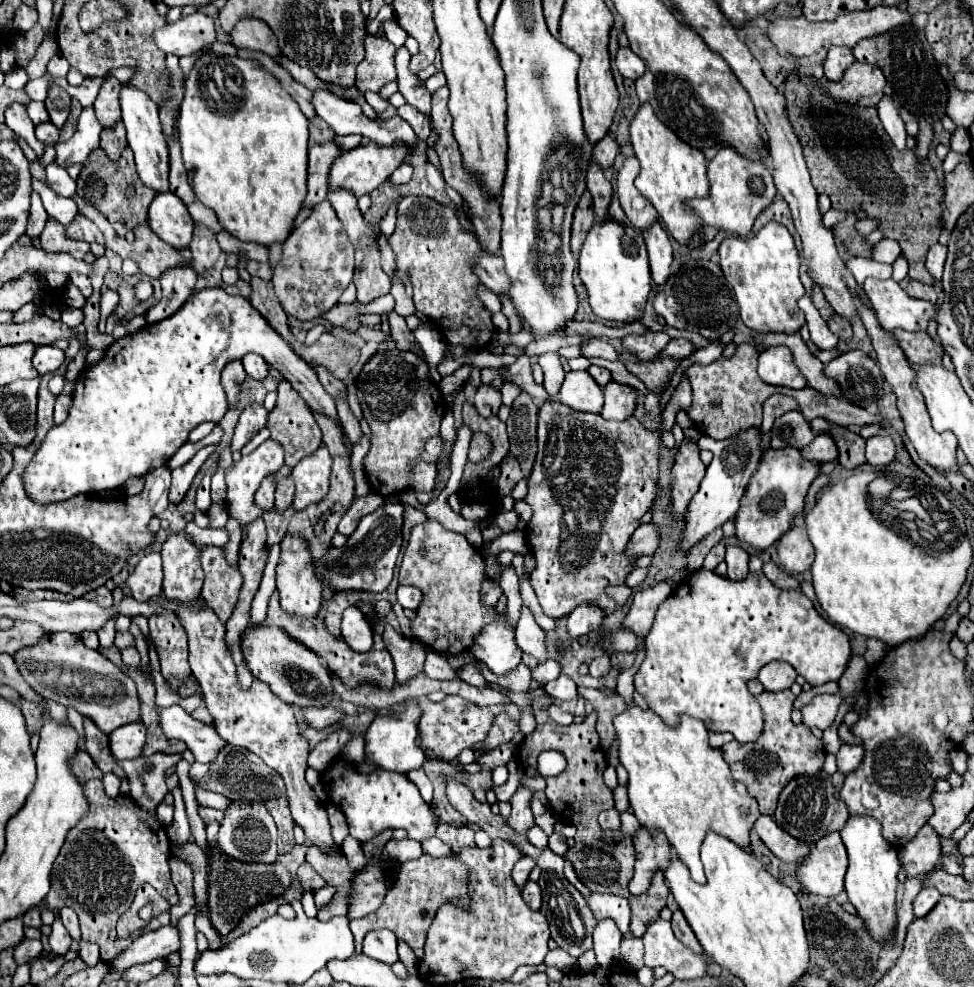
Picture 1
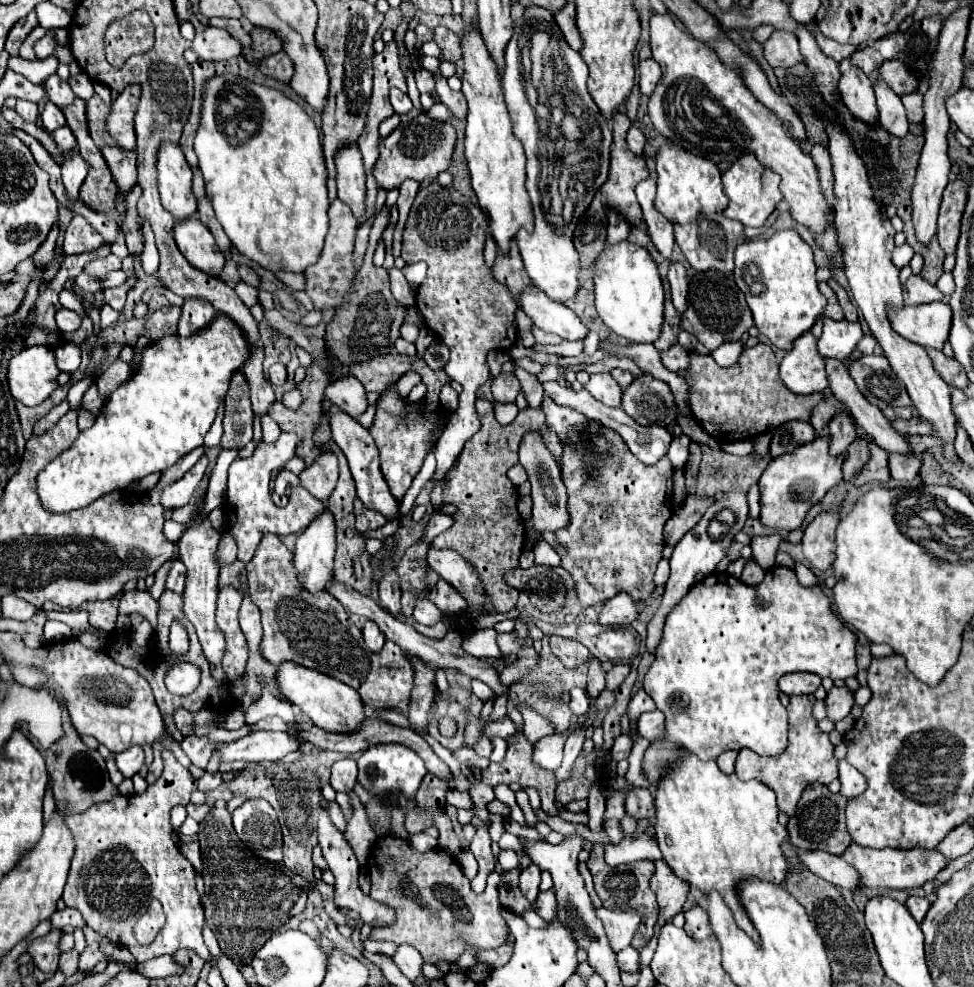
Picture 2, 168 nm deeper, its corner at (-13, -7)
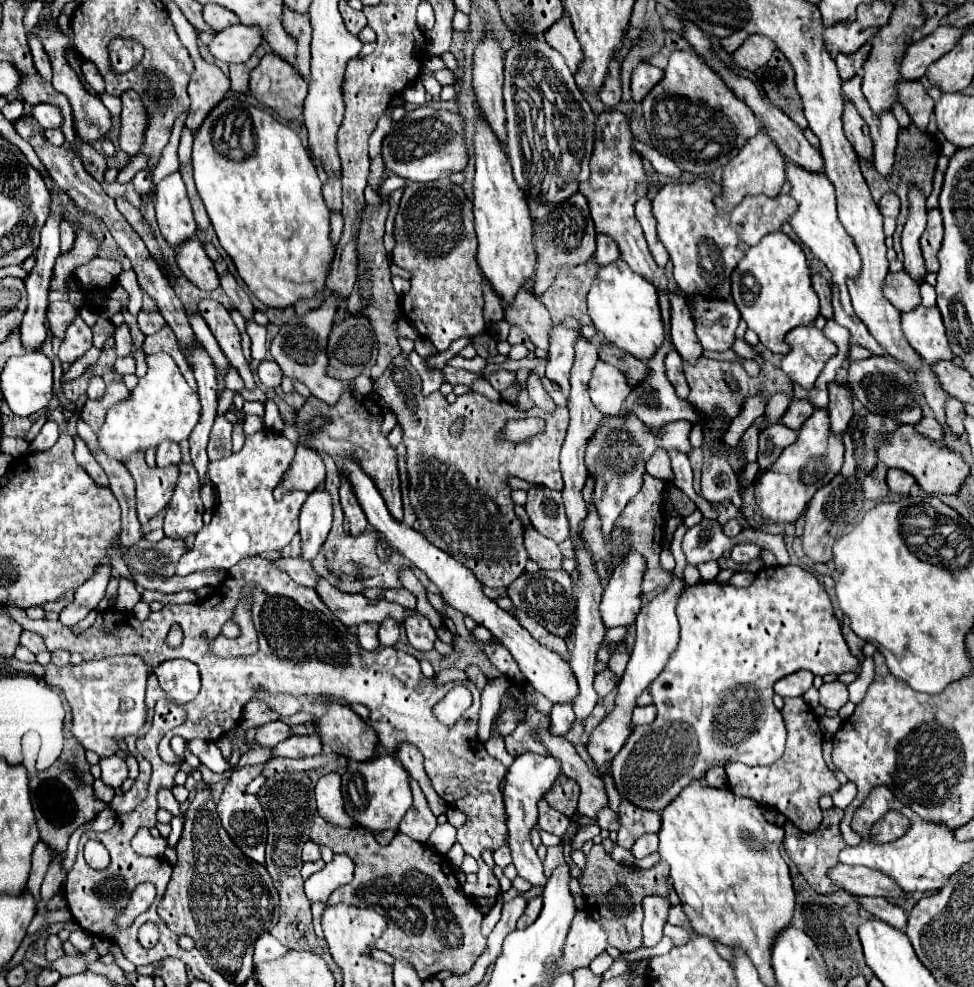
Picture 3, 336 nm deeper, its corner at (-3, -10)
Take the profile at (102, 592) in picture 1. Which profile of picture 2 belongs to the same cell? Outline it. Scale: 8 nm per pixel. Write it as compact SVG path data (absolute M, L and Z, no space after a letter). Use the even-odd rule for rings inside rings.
M118 597L102 601L84 602L80 609L89 613L89 623L95 628L102 629L106 632L112 632L115 628L118 616Z

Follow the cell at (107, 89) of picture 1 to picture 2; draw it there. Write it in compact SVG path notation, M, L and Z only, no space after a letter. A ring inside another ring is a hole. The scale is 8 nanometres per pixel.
M131 84L125 88L123 94L113 102L111 116L107 118L107 128L111 136L117 140L117 144L125 150L135 148L135 128L133 128L133 116L137 112L141 88L137 84Z

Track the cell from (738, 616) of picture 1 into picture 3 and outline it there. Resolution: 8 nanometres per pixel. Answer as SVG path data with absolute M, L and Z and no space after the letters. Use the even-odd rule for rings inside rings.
M785 565L785 567L763 567L755 581L745 587L745 589L739 589L731 583L697 583L697 585L691 585L683 591L681 599L679 599L679 607L677 607L677 617L679 617L679 623L681 623L681 639L679 639L679 645L677 649L671 653L665 669L657 675L657 679L651 683L649 691L651 691L651 697L653 697L653 705L657 707L657 719L653 723L649 723L647 727L635 727L635 731L629 735L627 743L623 745L623 751L619 751L619 755L613 759L613 779L615 779L615 785L619 789L619 793L629 799L631 803L635 803L637 807L643 807L643 809L651 809L651 811L661 811L671 799L675 799L675 795L691 781L691 779L701 779L705 775L707 769L715 767L715 765L725 765L725 763L731 763L731 761L739 761L739 763L745 763L745 765L771 765L775 763L783 751L785 751L785 723L783 723L783 717L779 713L779 709L773 705L773 683L785 675L791 675L795 671L801 671L801 669L807 669L811 671L813 675L827 675L827 673L847 673L847 671L857 671L857 665L859 661L851 655L843 635L841 635L841 627L839 627L839 621L837 617L833 615L833 607L831 607L831 601L823 589L823 585L805 569L797 567L797 565Z

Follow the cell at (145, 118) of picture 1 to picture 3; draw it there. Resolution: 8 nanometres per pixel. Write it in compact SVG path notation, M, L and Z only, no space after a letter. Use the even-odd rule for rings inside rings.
M179 171L163 177L157 183L155 211L157 211L159 231L173 247L193 237L197 227L193 221L193 211L185 191L185 183Z

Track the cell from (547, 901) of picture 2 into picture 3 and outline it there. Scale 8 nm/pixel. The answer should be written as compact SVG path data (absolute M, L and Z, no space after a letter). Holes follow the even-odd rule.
M535 897L535 899L531 899L531 901L527 903L527 909L525 909L525 913L521 915L517 927L527 927L527 925L531 925L531 923L539 917L539 911L541 911L541 897Z

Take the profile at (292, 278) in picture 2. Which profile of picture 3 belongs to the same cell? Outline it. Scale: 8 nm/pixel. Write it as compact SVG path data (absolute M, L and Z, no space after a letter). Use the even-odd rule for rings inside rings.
M331 215L331 243L333 243L333 247L339 243L341 229L343 229L343 217L341 215Z

